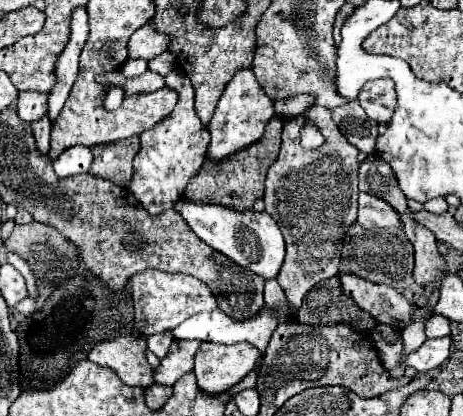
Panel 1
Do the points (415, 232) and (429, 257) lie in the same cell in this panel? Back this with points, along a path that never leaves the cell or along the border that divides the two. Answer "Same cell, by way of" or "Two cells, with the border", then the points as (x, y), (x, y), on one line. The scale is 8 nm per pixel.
Same cell, by way of (420, 246)

